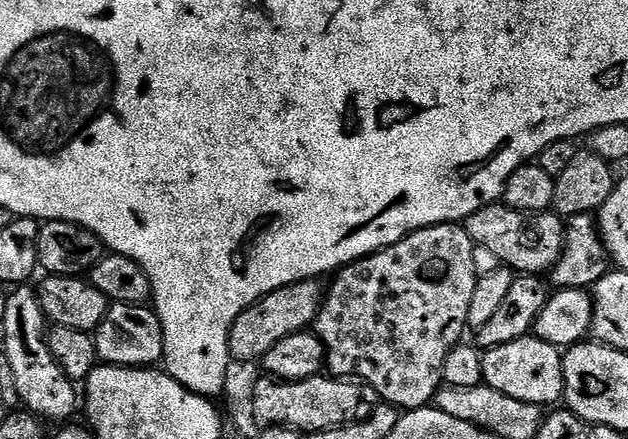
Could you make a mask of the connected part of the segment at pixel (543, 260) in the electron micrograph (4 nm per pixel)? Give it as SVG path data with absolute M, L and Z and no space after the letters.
M505 204L485 206L464 219L468 236L475 246L490 250L499 264L509 266L518 274L545 275L553 270L564 244L566 227L553 212L525 214Z

